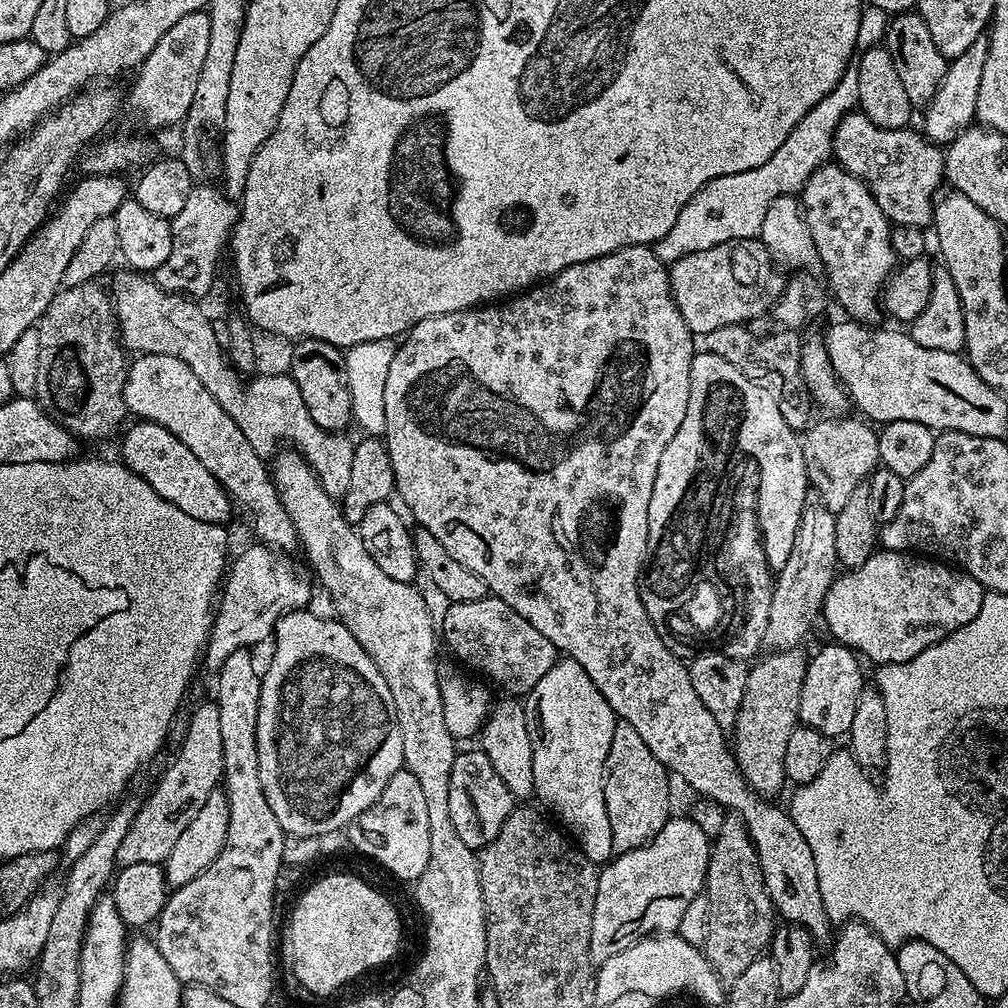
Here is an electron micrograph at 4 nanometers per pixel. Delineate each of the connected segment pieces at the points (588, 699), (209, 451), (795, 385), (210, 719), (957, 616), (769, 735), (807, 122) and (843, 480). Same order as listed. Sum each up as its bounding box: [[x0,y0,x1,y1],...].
[[524,658,618,864],[124,354,298,549],[702,324,814,434],[116,702,224,866],[822,550,986,666],[730,647,810,798],[654,70,858,262],[803,418,880,513]]

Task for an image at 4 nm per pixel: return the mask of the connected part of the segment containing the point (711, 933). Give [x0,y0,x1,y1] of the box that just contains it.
[702,814,778,982]

